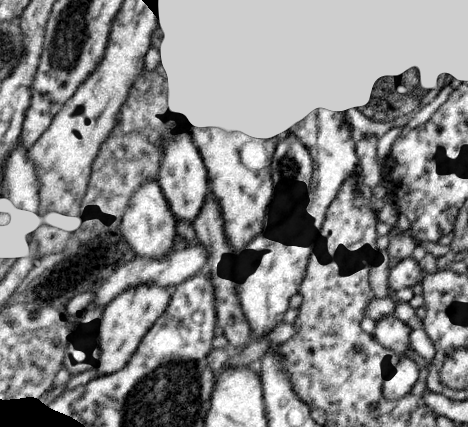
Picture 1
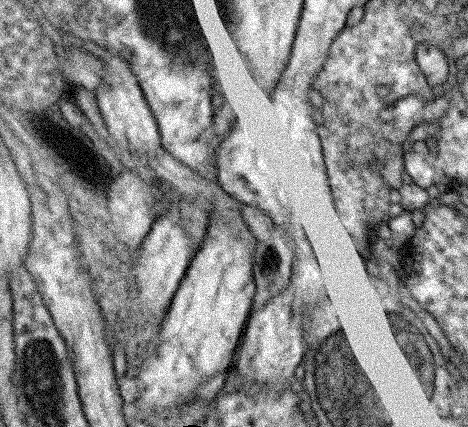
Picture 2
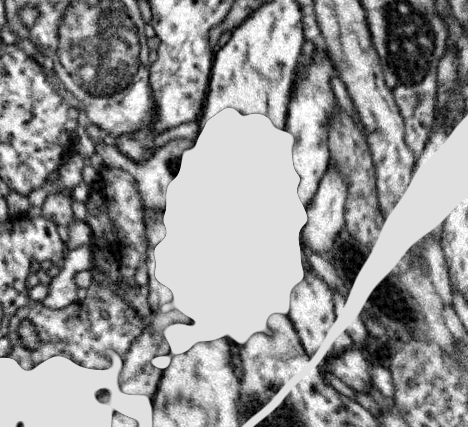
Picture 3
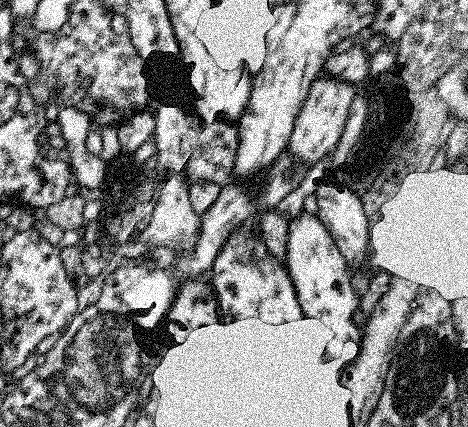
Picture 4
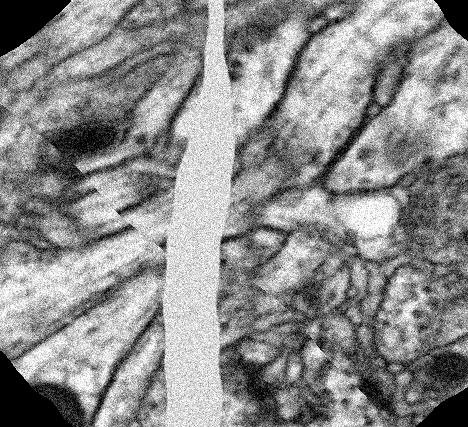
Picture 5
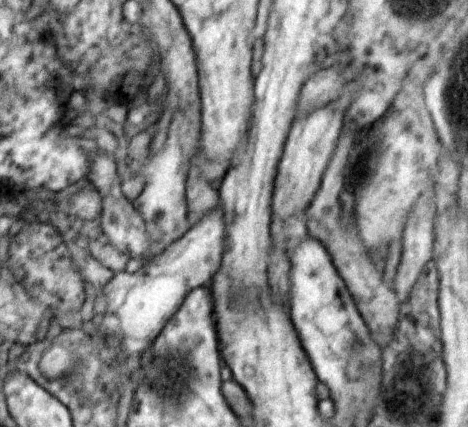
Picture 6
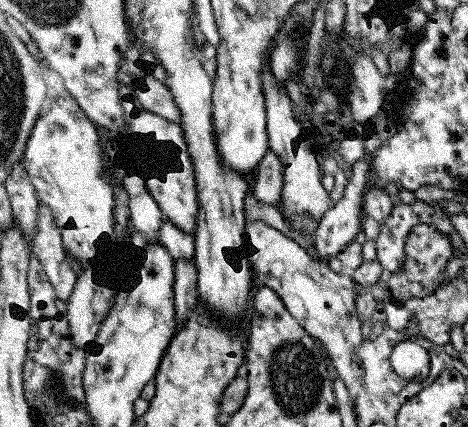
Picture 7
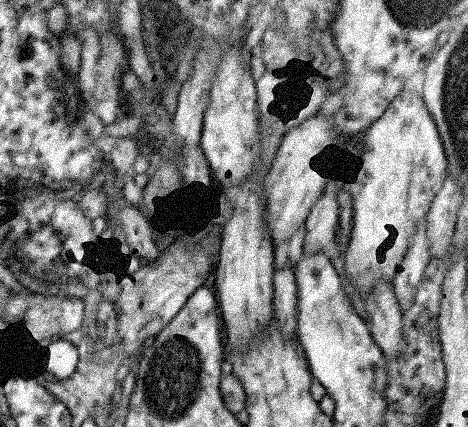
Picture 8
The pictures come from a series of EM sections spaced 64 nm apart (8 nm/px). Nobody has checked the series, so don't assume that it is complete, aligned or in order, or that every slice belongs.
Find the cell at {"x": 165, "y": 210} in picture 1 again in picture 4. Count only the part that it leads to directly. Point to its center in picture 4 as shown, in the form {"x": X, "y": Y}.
{"x": 341, "y": 213}

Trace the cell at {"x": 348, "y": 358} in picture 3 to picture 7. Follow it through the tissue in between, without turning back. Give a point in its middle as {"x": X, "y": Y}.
{"x": 155, "y": 98}

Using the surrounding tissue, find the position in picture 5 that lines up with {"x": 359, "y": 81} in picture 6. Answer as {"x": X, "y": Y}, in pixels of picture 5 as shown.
{"x": 42, "y": 209}

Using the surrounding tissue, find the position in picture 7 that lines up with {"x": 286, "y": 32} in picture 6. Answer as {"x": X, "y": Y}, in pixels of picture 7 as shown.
{"x": 181, "y": 32}

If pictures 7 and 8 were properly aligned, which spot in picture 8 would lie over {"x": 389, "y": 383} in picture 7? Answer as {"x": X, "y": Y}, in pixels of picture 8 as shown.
{"x": 78, "y": 383}

